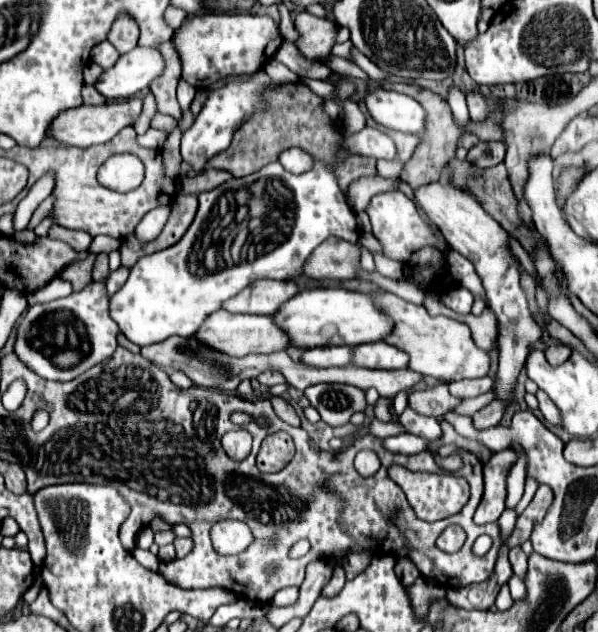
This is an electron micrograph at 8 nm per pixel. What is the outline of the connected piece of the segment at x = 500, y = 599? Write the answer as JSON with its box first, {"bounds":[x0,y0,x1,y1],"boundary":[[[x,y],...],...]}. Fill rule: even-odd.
{"bounds":[496,584,514,611],"boundary":[[[505,584],[504,587],[500,587],[500,593],[498,593],[498,597],[496,597],[496,607],[504,611],[504,609],[508,609],[512,603],[514,603],[514,601],[512,601],[512,597],[510,597],[509,586]]]}

